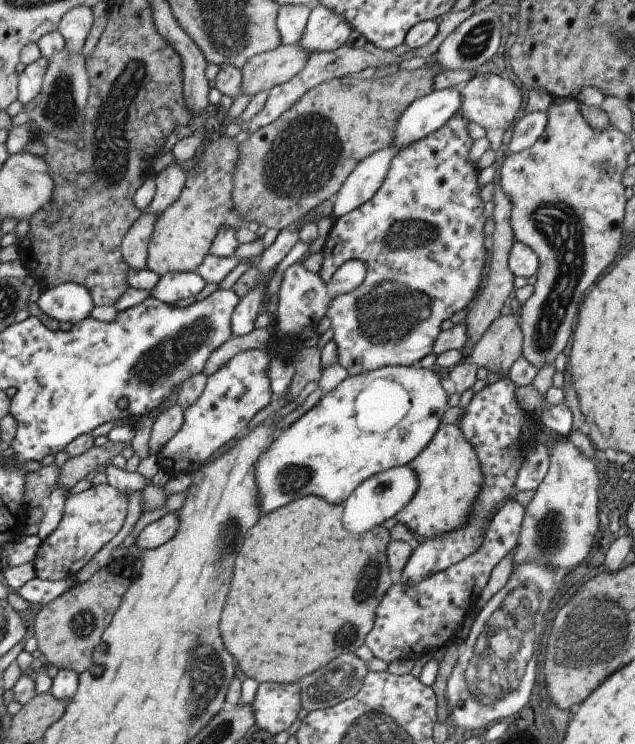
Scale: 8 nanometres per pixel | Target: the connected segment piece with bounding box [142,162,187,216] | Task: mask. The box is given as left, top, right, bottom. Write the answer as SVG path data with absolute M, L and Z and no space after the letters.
M173 162L153 176L155 178L155 194L142 212L145 214L151 212L151 216L153 214L159 216L179 198L187 174L183 168L179 168L177 163Z

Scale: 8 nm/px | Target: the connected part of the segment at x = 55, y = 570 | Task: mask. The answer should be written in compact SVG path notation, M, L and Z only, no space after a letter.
M109 484L93 486L79 494L67 495L61 520L37 548L33 571L40 582L62 581L75 574L95 553L107 544L122 527L128 500Z

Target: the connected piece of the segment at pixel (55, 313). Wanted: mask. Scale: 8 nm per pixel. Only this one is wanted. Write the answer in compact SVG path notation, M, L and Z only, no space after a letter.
M73 282L44 289L36 304L45 316L56 322L69 322L71 325L79 324L90 317L94 307L87 290Z

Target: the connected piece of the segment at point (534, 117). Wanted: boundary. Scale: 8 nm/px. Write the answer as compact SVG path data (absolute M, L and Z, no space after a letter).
M529 112L512 123L511 138L507 148L511 153L519 153L535 143L547 124L545 112Z

